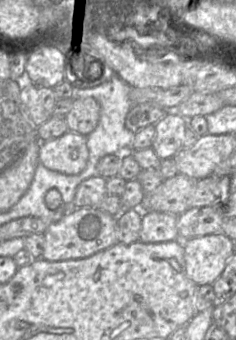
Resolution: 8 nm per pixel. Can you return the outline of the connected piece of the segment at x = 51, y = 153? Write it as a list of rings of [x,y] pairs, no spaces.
[[[68,130],[58,138],[40,143],[39,162],[49,170],[76,175],[86,168],[88,159],[87,138],[78,132]]]

